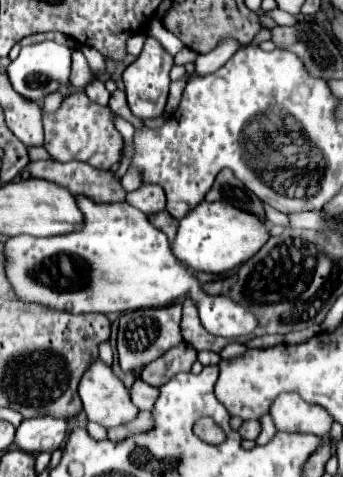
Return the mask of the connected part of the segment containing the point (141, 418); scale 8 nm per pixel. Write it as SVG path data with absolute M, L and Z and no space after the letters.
M140 412L138 418L128 424L128 428L130 428L130 434L128 436L134 436L136 432L140 434L140 432L152 430L152 414L150 412Z

